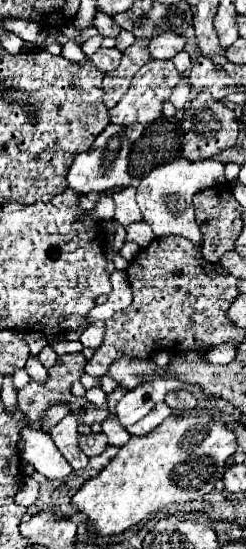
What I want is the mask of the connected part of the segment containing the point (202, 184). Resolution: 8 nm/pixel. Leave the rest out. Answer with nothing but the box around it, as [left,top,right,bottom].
[137,158,225,244]

